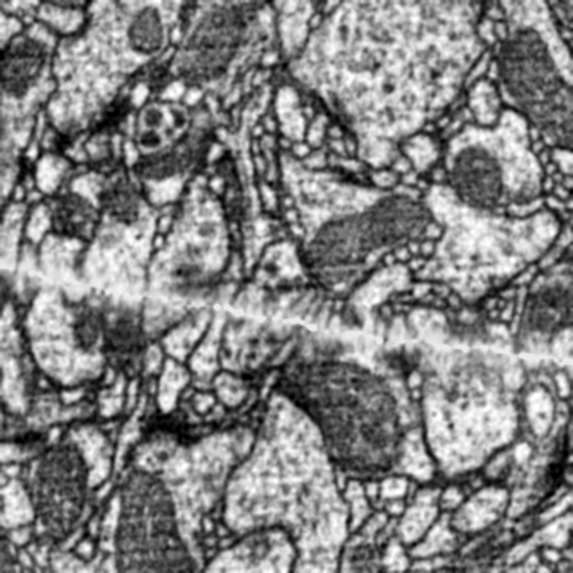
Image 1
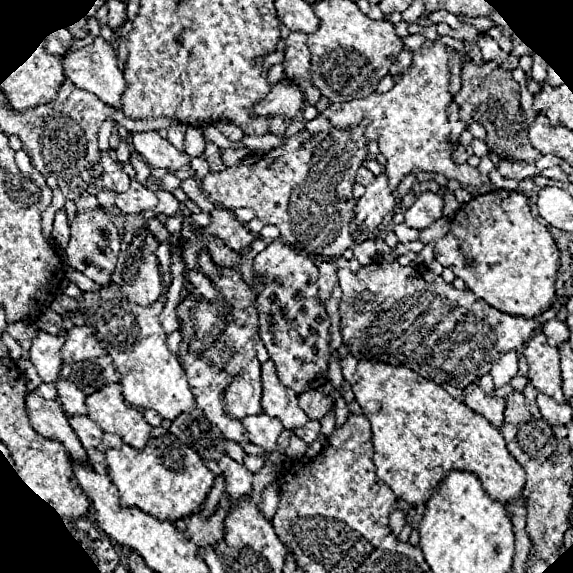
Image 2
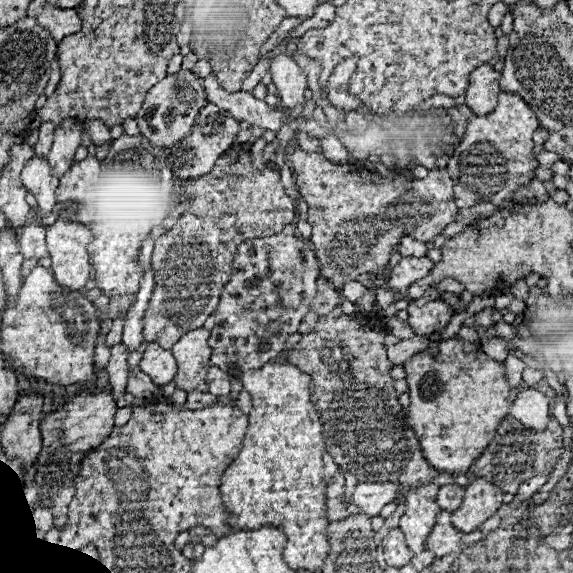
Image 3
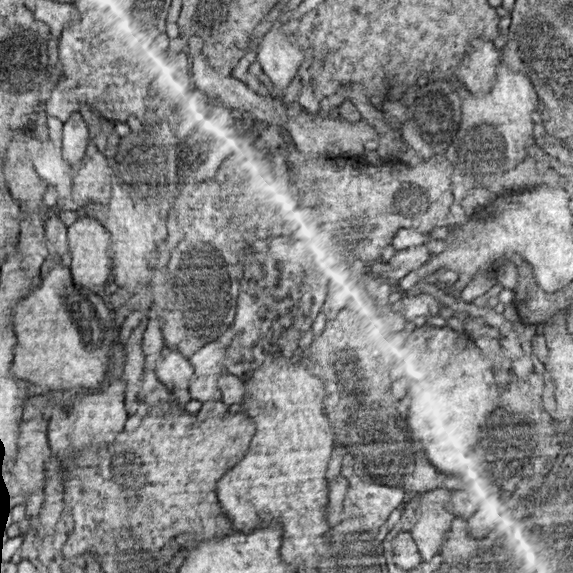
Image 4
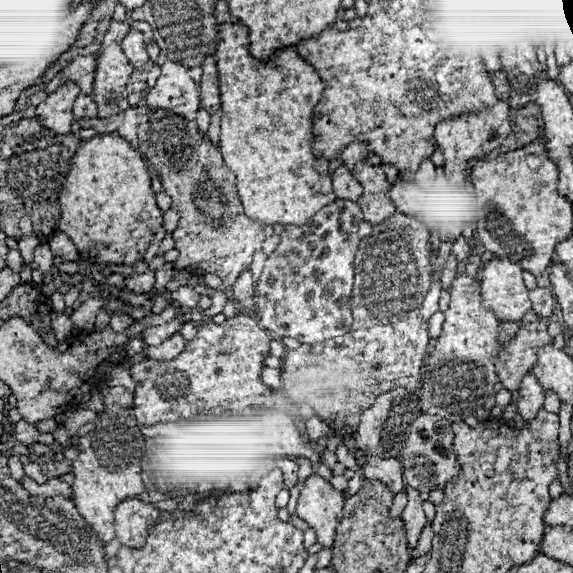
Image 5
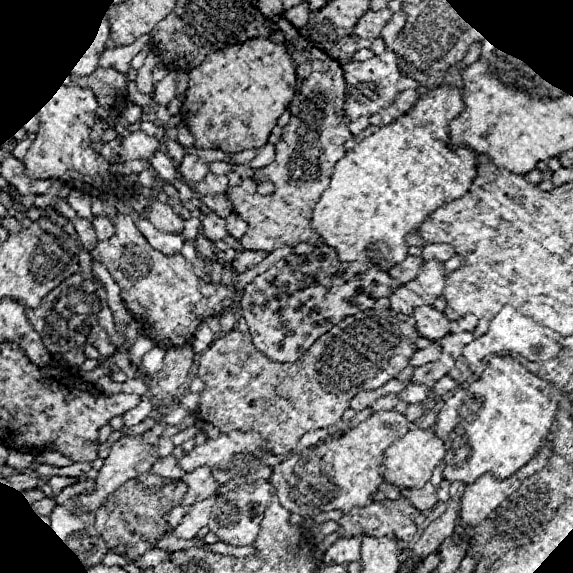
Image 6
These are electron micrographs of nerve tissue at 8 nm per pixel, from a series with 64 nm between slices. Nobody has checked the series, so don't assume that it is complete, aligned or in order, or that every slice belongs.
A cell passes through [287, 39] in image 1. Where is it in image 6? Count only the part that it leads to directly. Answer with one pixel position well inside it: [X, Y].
[73, 543]

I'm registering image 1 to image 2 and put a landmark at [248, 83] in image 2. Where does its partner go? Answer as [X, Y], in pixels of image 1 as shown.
[397, 115]

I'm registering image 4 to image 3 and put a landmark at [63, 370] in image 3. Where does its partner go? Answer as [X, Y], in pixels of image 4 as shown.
[75, 378]

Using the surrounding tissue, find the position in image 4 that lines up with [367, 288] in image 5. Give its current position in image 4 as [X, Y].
[224, 283]

